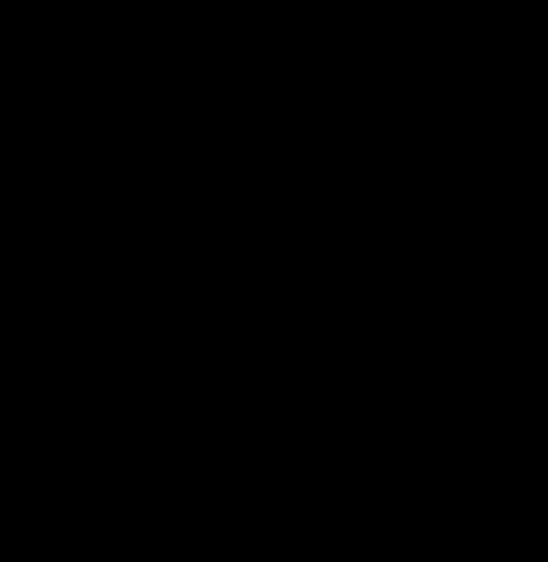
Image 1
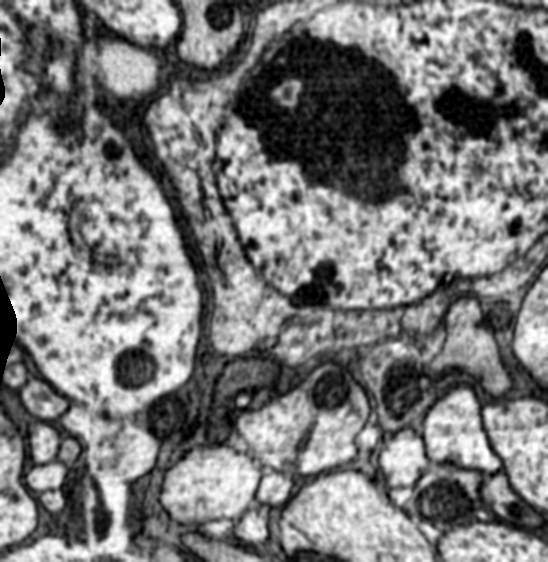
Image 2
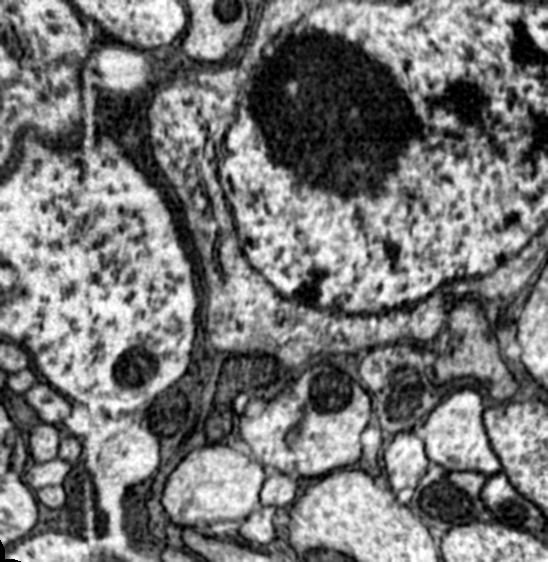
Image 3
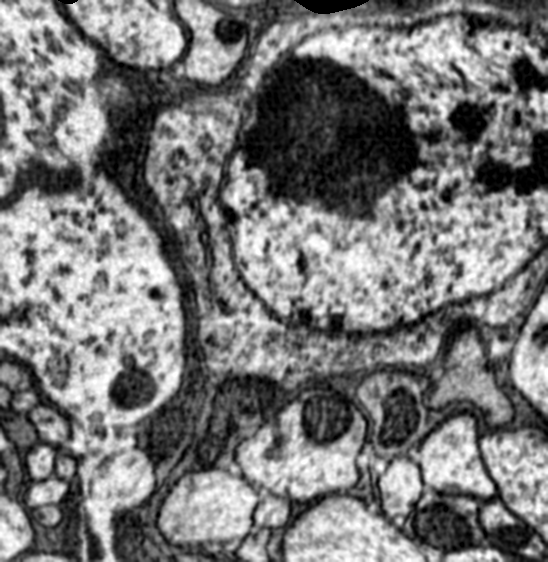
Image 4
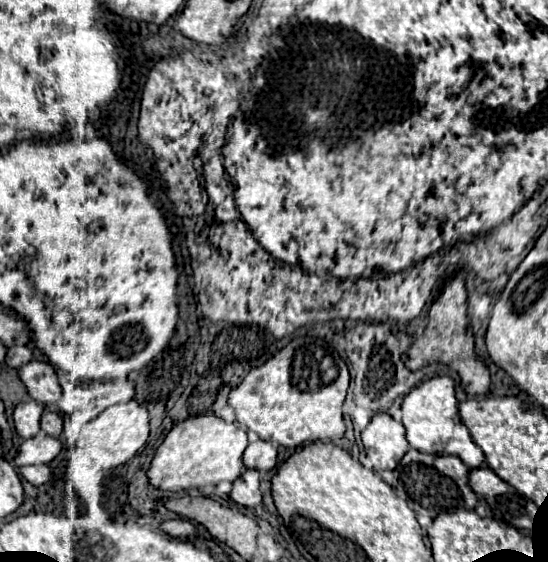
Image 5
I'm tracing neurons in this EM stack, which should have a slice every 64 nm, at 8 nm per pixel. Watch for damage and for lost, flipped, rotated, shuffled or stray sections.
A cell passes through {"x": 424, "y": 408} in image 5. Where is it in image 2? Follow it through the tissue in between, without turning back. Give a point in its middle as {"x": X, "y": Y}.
{"x": 453, "y": 431}

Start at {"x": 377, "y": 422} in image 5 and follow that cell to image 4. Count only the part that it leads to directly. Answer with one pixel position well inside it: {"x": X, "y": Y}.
{"x": 401, "y": 488}

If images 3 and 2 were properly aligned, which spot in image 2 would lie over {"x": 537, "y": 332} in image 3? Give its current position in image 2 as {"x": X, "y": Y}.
{"x": 533, "y": 329}

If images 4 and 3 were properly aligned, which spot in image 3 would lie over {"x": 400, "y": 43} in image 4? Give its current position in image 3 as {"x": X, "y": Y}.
{"x": 401, "y": 19}

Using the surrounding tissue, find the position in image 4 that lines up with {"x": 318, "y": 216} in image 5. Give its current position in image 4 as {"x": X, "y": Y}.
{"x": 321, "y": 270}

